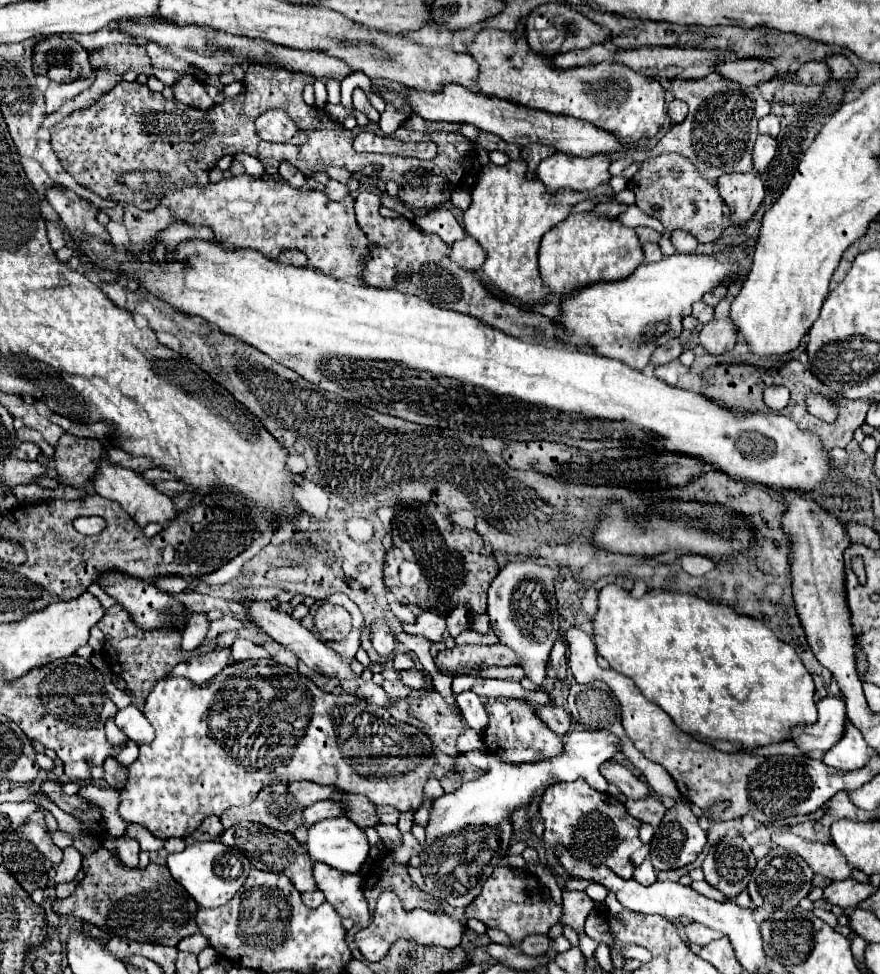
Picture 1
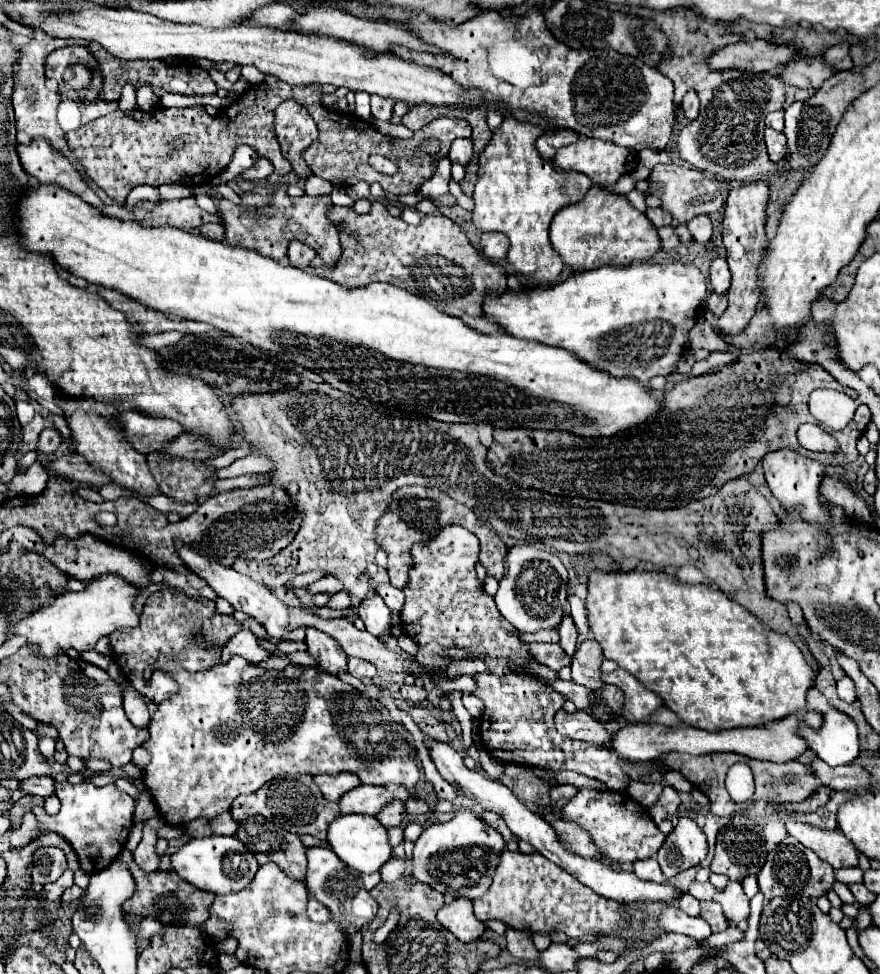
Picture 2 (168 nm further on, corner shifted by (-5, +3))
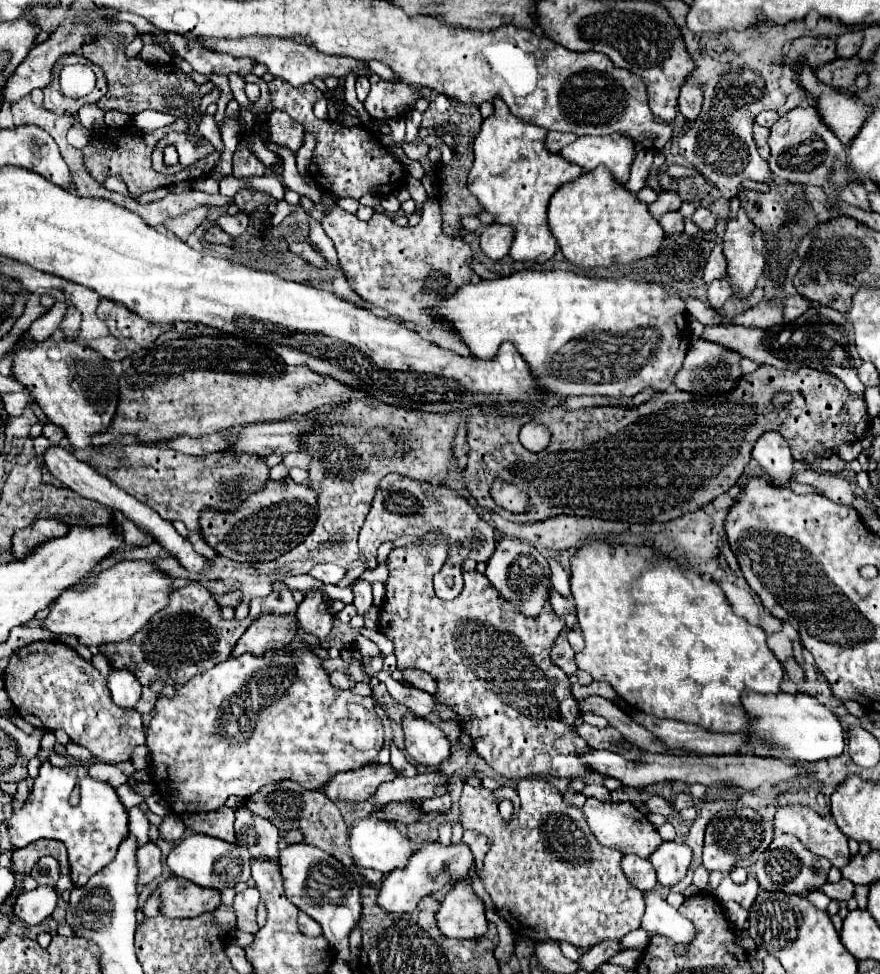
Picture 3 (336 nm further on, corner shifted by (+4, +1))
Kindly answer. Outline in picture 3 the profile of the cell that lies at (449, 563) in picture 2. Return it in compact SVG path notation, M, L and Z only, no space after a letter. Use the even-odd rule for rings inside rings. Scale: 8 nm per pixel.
M440 530L422 536L420 544L406 544L394 548L388 556L390 578L386 582L386 600L380 608L378 630L394 642L394 654L398 668L418 668L428 672L438 684L438 700L454 706L460 718L460 728L470 734L474 750L486 760L486 764L504 778L530 778L530 776L556 776L556 778L580 778L590 772L584 766L582 752L590 746L576 736L574 718L580 714L574 696L570 694L570 682L560 668L548 660L550 646L564 628L552 606L546 604L542 616L528 620L520 616L516 608L508 608L496 590L488 584L488 578L478 572L464 574L464 588L458 598L442 600L434 594L432 576L448 560L448 538Z

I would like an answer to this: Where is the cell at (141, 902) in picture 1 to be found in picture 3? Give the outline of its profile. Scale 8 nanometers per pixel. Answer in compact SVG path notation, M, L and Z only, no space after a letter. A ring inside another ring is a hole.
M178 876L162 880L156 890L160 892L160 914L168 918L194 918L220 904L220 892L200 888Z

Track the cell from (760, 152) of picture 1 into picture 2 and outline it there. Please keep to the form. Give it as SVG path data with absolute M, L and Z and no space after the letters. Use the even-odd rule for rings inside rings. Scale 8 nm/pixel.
M765 128L765 144L767 144L767 152L769 158L773 162L779 162L785 154L787 154L787 146L785 146L785 134L777 132L773 128Z

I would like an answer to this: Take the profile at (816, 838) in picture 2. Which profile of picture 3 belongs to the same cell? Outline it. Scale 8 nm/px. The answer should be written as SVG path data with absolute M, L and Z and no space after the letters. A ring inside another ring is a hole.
M794 804L778 808L774 826L782 832L796 834L810 852L830 860L834 868L844 868L850 862L848 838L838 830L832 820L818 816L806 806Z

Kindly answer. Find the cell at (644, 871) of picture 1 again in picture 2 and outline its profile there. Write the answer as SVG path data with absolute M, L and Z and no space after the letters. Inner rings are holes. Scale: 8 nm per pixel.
M655 858L649 860L637 860L633 864L633 872L637 874L637 878L641 880L649 880L649 882L665 882L665 876L661 874L661 868L657 866Z

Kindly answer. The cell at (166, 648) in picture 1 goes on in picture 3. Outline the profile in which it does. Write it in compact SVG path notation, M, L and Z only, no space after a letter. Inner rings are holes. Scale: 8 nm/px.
M190 582L188 586L170 592L170 604L156 612L140 632L122 642L102 644L100 652L106 656L112 668L128 670L140 680L144 694L136 710L148 714L158 698L150 690L152 682L172 678L176 684L184 684L192 676L228 660L236 640L252 622L254 620L250 616L244 620L222 620L220 606L214 602L210 592L200 582Z

